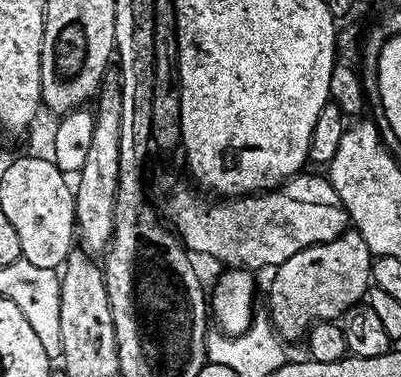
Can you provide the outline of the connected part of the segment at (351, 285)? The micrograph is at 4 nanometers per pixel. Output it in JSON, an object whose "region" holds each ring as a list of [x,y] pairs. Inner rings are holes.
{"region":[[[348,232],[337,240],[317,244],[289,256],[285,264],[274,267],[266,309],[270,325],[287,344],[295,344],[320,320],[339,320],[348,310],[360,305],[372,289],[369,244],[361,236]]]}

